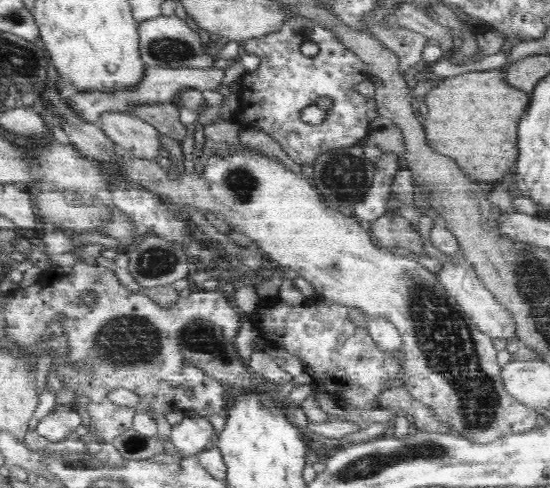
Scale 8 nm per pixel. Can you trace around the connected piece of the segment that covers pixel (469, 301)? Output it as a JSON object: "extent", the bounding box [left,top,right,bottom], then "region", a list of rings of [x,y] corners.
{"extent":[437,259,517,338],"region":[[[459,259],[456,263],[444,262],[440,271],[437,272],[437,281],[446,293],[452,294],[468,317],[473,319],[473,323],[478,326],[482,333],[491,338],[517,338],[516,326],[513,315],[486,289],[482,280],[476,275],[474,268],[464,259]]]}

